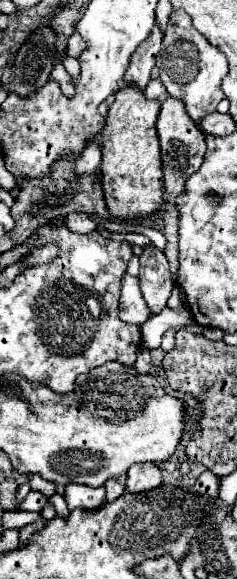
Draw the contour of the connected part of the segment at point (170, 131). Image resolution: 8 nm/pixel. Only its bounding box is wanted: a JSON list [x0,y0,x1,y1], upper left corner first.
[156,95,206,201]

